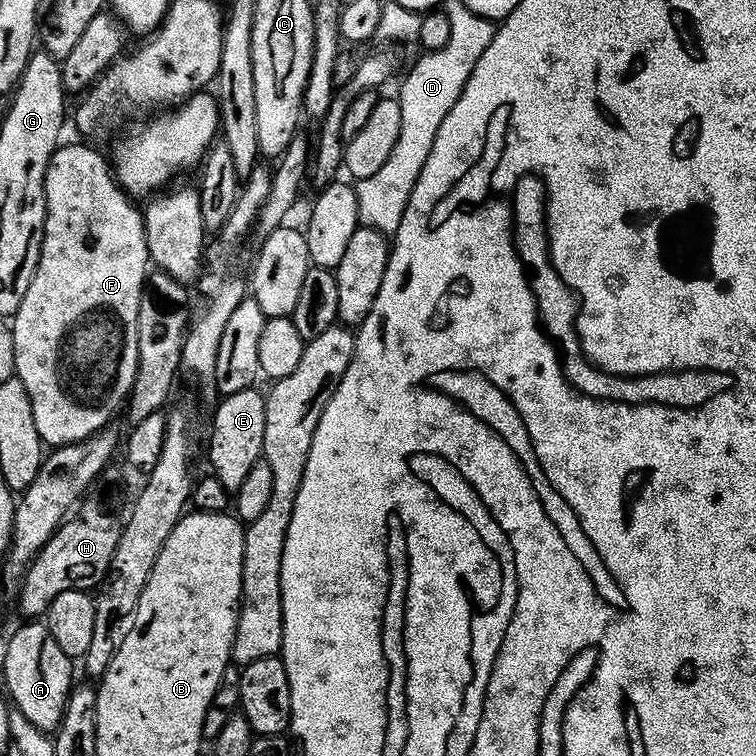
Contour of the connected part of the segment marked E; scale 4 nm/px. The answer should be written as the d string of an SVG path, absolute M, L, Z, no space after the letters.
M255 387L238 390L238 394L223 397L215 405L216 413L212 416L212 433L208 436L208 460L212 463L211 475L222 482L222 486L230 494L234 494L242 486L246 474L264 455L264 439L266 438L266 406L265 393L256 392Z

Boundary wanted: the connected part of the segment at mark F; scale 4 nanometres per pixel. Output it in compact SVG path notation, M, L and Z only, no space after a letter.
M80 142L84 144L68 144L61 143L56 149L56 153L50 158L48 169L46 170L46 178L44 179L44 197L46 198L46 218L44 219L44 241L40 247L40 261L34 270L34 278L30 278L30 287L26 289L26 298L22 298L22 306L18 306L16 315L11 317L10 323L12 333L14 334L14 366L16 367L16 376L22 382L22 386L26 386L26 394L30 394L30 406L34 410L34 426L38 426L38 434L41 441L48 446L71 446L79 444L88 439L89 436L96 435L103 428L109 427L113 423L112 419L116 416L116 411L125 407L126 401L129 399L129 393L132 390L132 383L136 377L138 370L138 306L140 305L140 295L144 292L144 281L150 272L150 261L148 259L148 247L146 246L146 238L144 237L144 218L141 209L135 208L133 197L129 196L123 188L116 182L113 169L110 167L109 161L96 148L91 148L91 143Z

